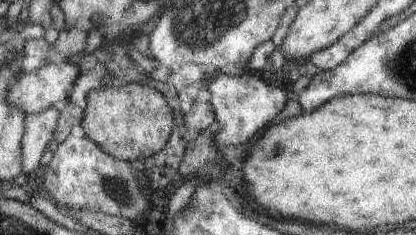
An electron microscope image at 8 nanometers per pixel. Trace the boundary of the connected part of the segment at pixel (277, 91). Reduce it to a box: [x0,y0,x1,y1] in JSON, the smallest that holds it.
[205,70,286,147]

